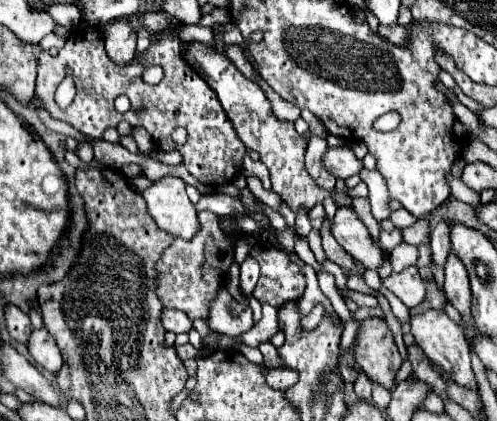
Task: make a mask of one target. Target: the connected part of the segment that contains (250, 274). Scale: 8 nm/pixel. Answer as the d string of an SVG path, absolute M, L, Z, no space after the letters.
M246 256L244 262L240 264L240 290L244 294L252 294L258 278L260 278L258 262L252 256Z

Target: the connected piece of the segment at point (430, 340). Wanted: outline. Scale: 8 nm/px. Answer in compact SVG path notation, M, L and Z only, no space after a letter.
M426 310L414 318L410 318L410 332L416 338L416 344L424 350L424 354L438 366L446 370L446 374L456 380L458 384L464 384L468 388L478 388L472 366L470 366L470 348L468 342L462 334L462 328L448 318L446 312L436 312L436 310Z

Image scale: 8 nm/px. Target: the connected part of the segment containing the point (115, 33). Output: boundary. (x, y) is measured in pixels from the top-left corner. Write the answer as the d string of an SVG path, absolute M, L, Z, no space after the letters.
M108 22L104 26L104 32L104 44L110 60L114 60L116 64L128 64L130 60L134 60L136 32L128 26L128 22Z

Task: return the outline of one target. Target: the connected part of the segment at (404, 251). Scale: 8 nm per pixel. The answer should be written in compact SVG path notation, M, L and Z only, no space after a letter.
M408 242L400 244L398 248L394 248L390 252L390 260L392 260L392 268L394 270L404 270L406 266L412 266L418 258L418 250L416 246L410 246Z

